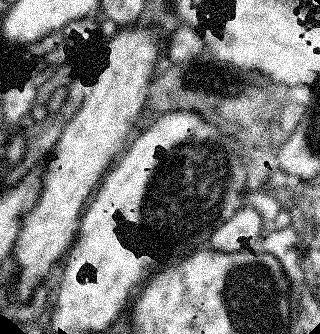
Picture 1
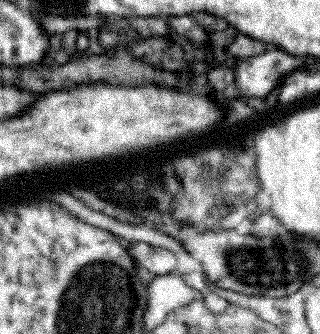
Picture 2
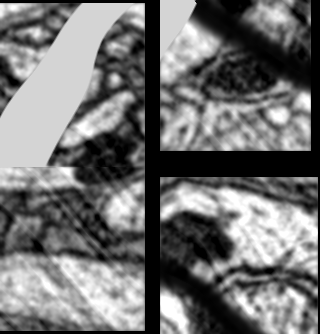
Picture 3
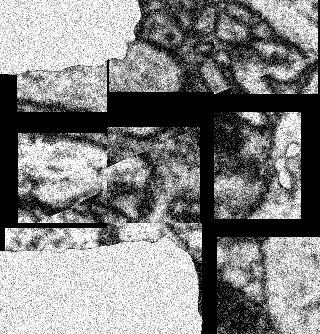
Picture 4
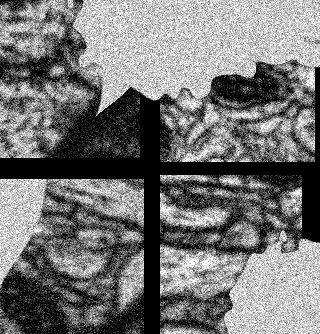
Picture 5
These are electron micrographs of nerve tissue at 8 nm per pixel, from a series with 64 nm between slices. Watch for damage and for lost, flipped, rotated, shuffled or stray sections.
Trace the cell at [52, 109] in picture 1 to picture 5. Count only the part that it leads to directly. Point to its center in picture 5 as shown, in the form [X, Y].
[293, 201]

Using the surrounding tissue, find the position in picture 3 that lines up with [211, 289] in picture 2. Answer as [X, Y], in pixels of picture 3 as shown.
[287, 99]

